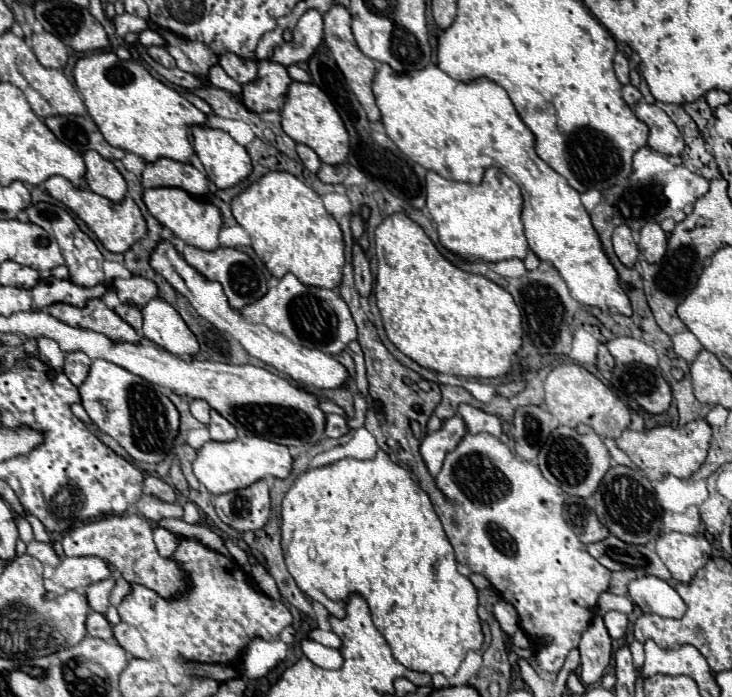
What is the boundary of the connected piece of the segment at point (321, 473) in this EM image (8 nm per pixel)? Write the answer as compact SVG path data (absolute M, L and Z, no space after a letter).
M378 451L378 455L374 459L368 461L358 461L358 459L342 459L336 461L332 465L324 465L312 471L302 473L294 485L290 487L290 491L284 495L280 509L281 517L281 545L283 549L284 559L286 559L286 567L290 571L290 575L294 577L296 585L300 587L300 591L310 599L310 601L318 601L322 603L330 615L344 619L346 615L346 603L350 595L362 595L370 607L372 613L372 621L376 625L376 629L384 635L384 639L388 641L388 645L392 647L392 655L398 663L402 663L406 669L418 671L418 673L442 673L444 677L452 677L460 663L464 661L466 653L470 649L480 649L484 635L480 629L480 619L476 615L476 607L478 607L478 591L476 587L470 583L468 577L460 575L456 569L456 557L454 557L454 549L450 545L450 541L446 539L446 533L442 529L442 523L438 519L438 515L434 513L434 507L428 499L428 495L418 487L418 483L412 479L412 473L404 467L400 467L398 463L394 463L390 459L388 453Z

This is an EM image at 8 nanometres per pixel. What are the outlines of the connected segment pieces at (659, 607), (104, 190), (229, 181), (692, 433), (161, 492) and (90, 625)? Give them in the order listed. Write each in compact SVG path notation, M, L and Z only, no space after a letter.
M652 575L630 581L628 595L644 613L672 619L680 619L686 613L686 605L680 595L666 581Z
M86 151L84 163L86 163L84 179L86 179L86 185L94 193L98 193L114 203L120 203L126 197L126 181L120 175L120 171L112 165L112 161L104 159L96 151Z
M196 127L192 137L194 151L216 189L238 185L252 173L248 151L238 145L228 133L210 127Z
M704 419L690 421L684 427L654 427L650 431L626 429L616 445L646 473L650 479L662 479L666 473L676 477L690 477L706 459L712 439L712 427Z
M146 475L144 485L142 485L142 493L142 495L154 495L154 497L168 501L168 503L176 501L174 489L168 483L164 483L160 477L154 477L154 475Z
M90 613L88 619L86 619L86 631L88 635L92 637L100 637L104 641L114 641L114 635L112 635L112 627L108 625L108 621L104 619L104 615L100 613Z

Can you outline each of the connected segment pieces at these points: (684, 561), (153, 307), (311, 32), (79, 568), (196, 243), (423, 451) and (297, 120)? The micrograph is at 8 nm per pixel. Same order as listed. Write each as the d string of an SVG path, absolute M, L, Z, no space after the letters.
M666 533L656 539L656 553L680 583L690 583L712 555L712 545L698 535Z
M156 297L142 307L142 333L148 341L172 355L196 355L198 341L184 319L164 299Z
M308 9L294 27L294 39L274 51L272 61L282 65L296 65L308 61L316 47L322 43L322 15L316 9Z
M64 557L54 571L54 581L66 589L82 591L90 583L110 577L108 565L98 557Z
M172 187L146 189L144 191L144 203L146 203L148 211L152 213L152 217L156 217L164 227L168 227L186 245L192 245L192 247L198 247L204 251L214 251L220 247L218 233L222 229L222 215L214 203L198 201L198 199L190 197L186 191L172 189Z
M458 415L446 419L442 429L426 435L426 439L420 445L420 455L432 477L438 475L446 453L450 453L464 435L466 435L466 425Z
M294 81L288 87L288 97L284 107L280 109L280 115L282 115L282 129L286 131L286 135L290 135L296 143L304 143L310 149L314 149L314 153L320 157L322 163L340 165L348 161L350 135L344 127L342 117L338 115L338 111L334 109L334 105L330 103L330 99L322 89L318 89L312 83L306 85Z

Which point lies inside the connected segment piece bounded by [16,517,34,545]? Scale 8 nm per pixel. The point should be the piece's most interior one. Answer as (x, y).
(24, 527)

